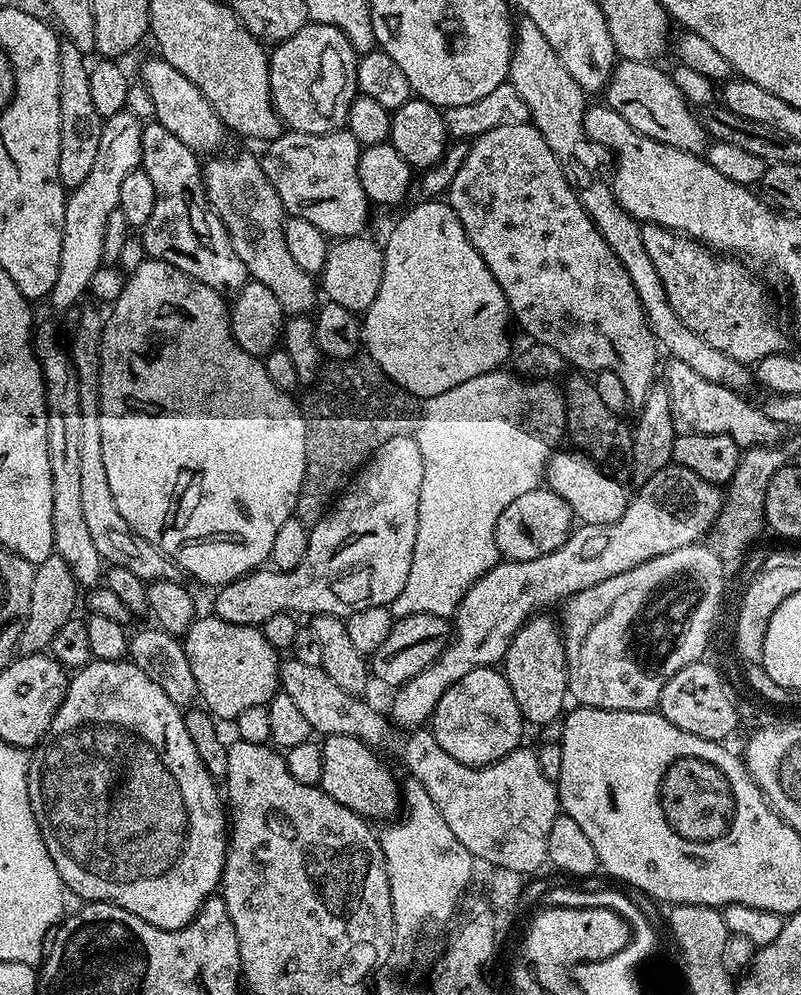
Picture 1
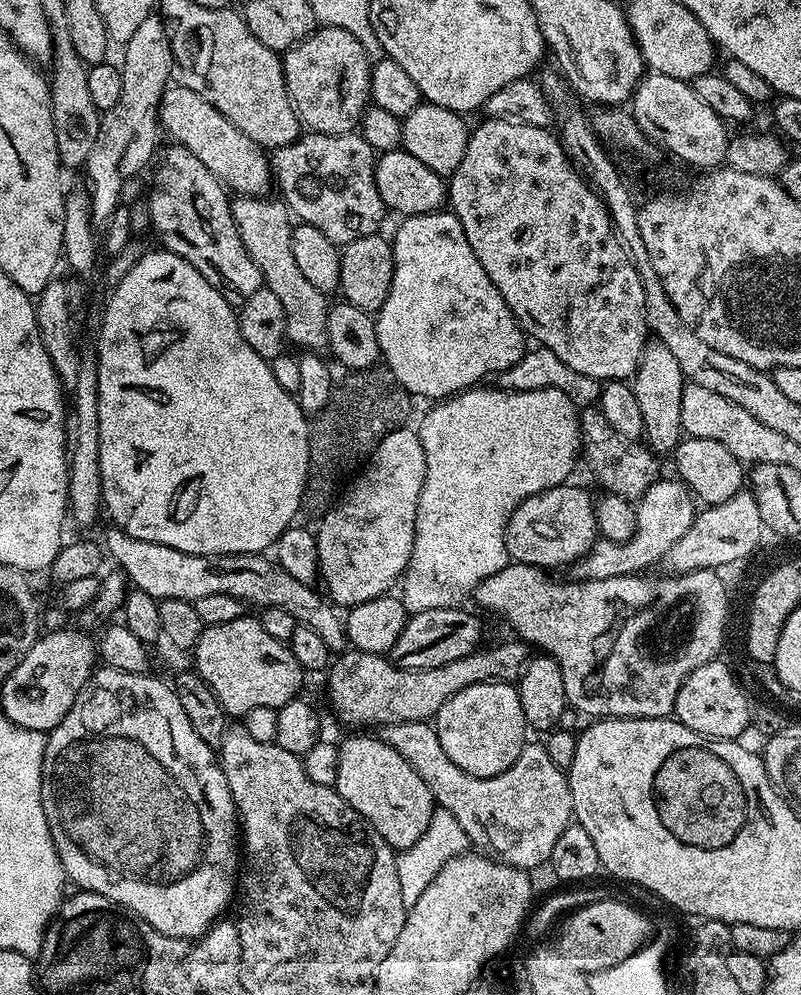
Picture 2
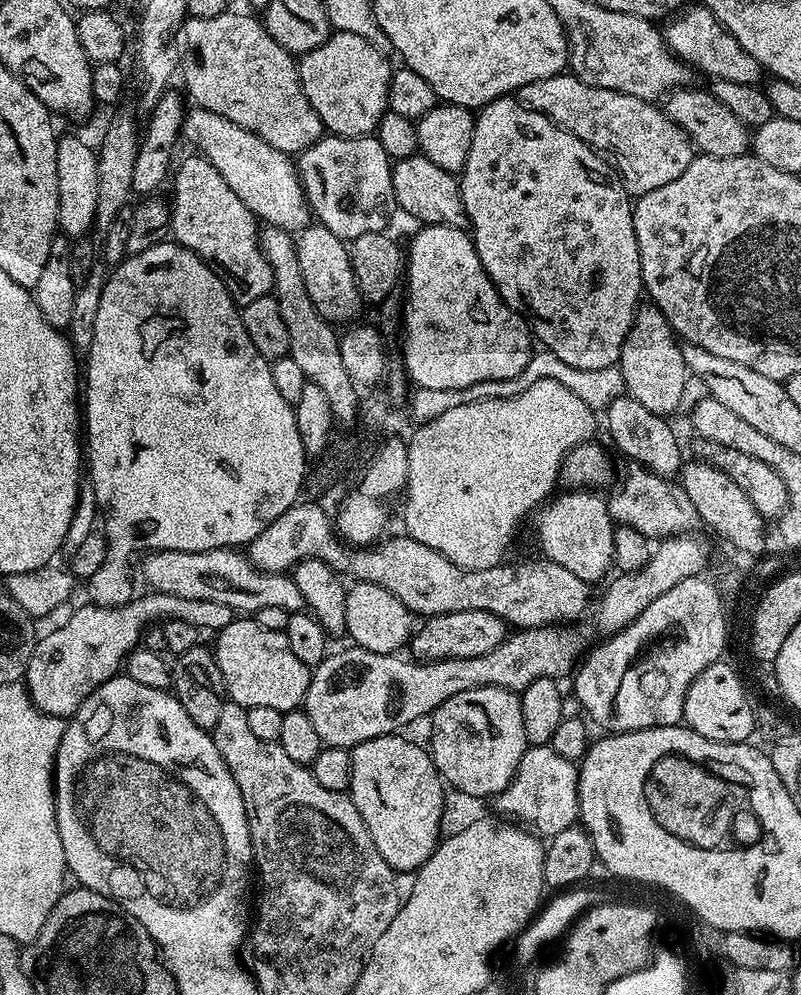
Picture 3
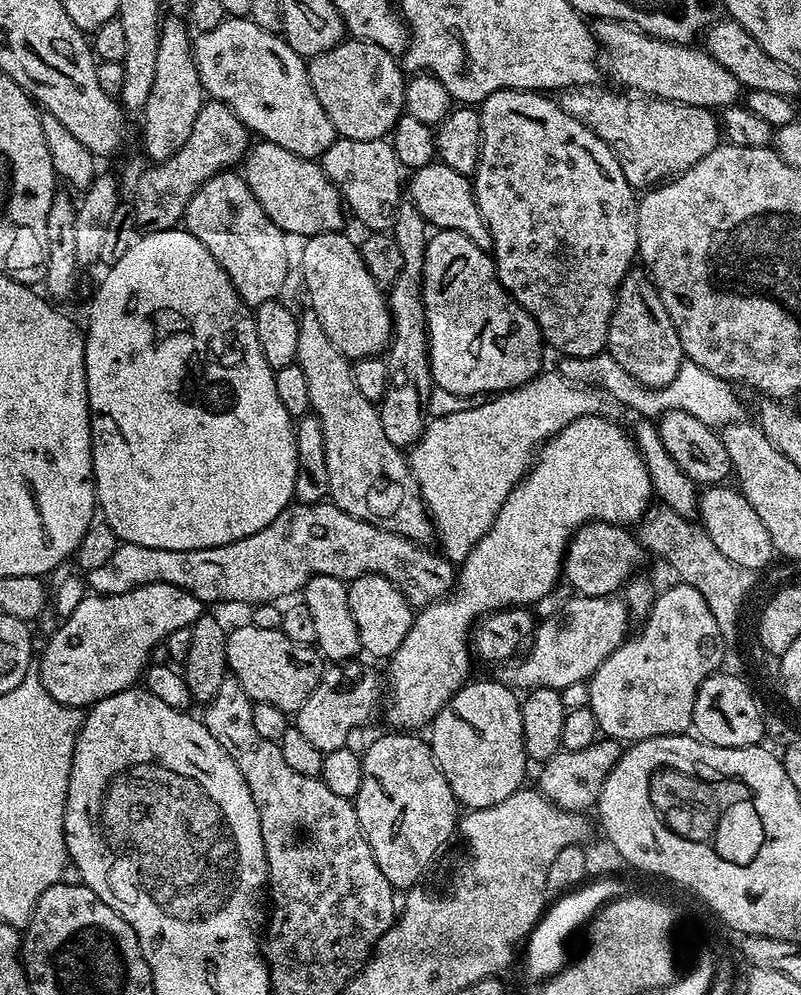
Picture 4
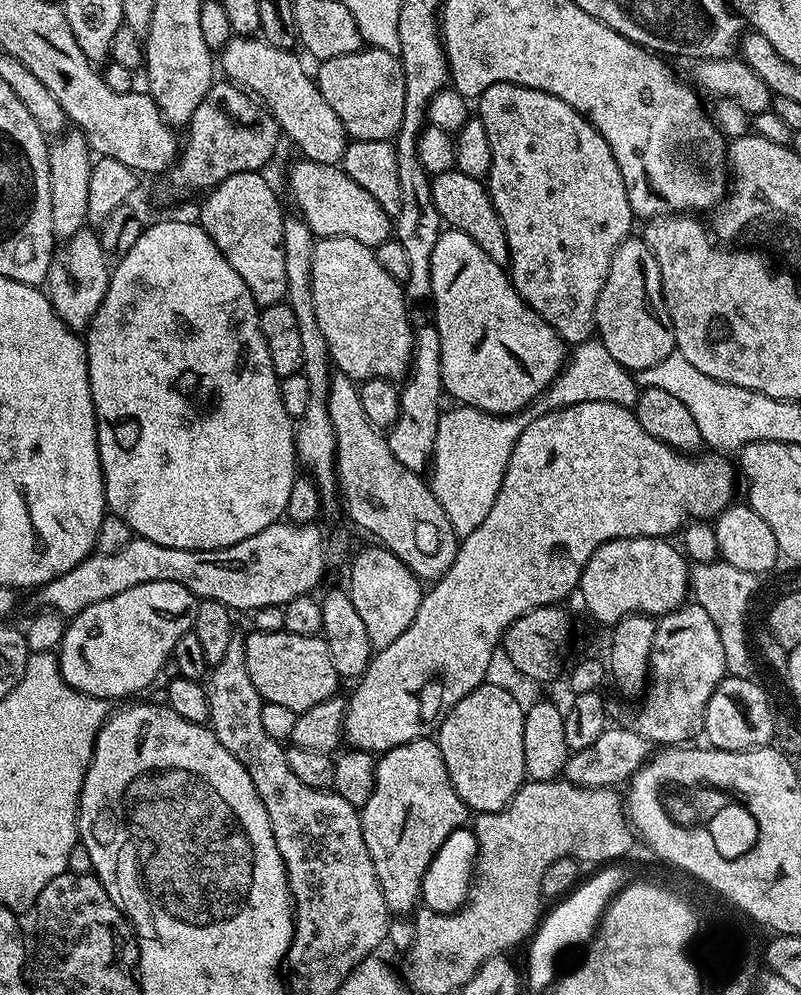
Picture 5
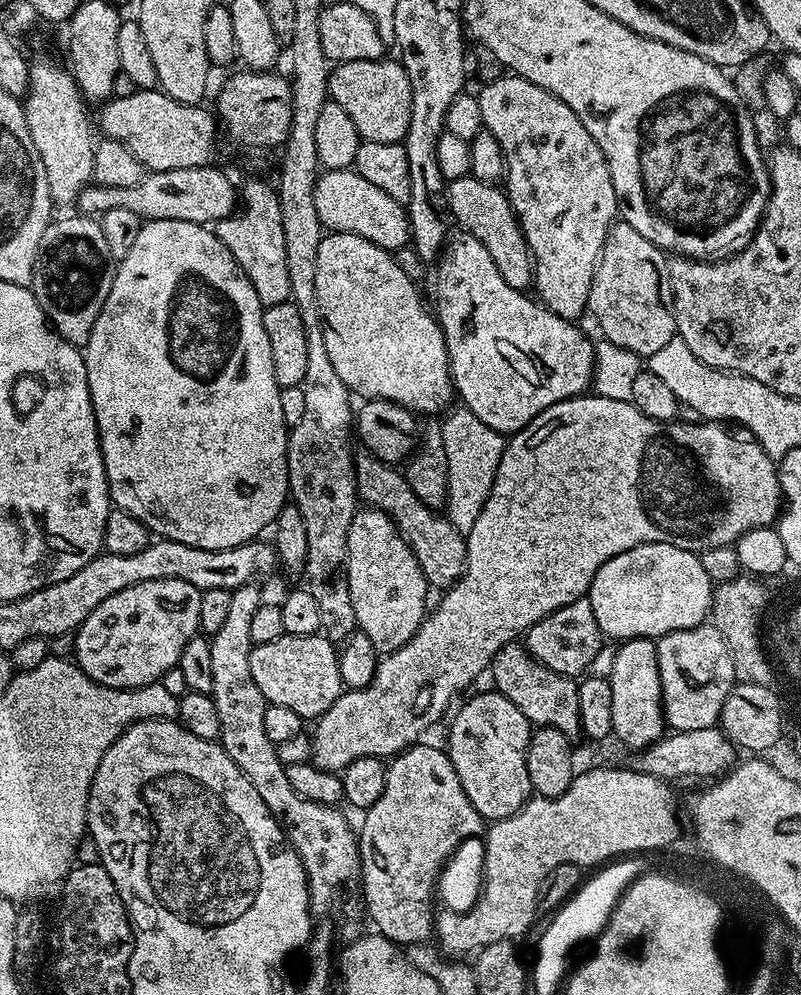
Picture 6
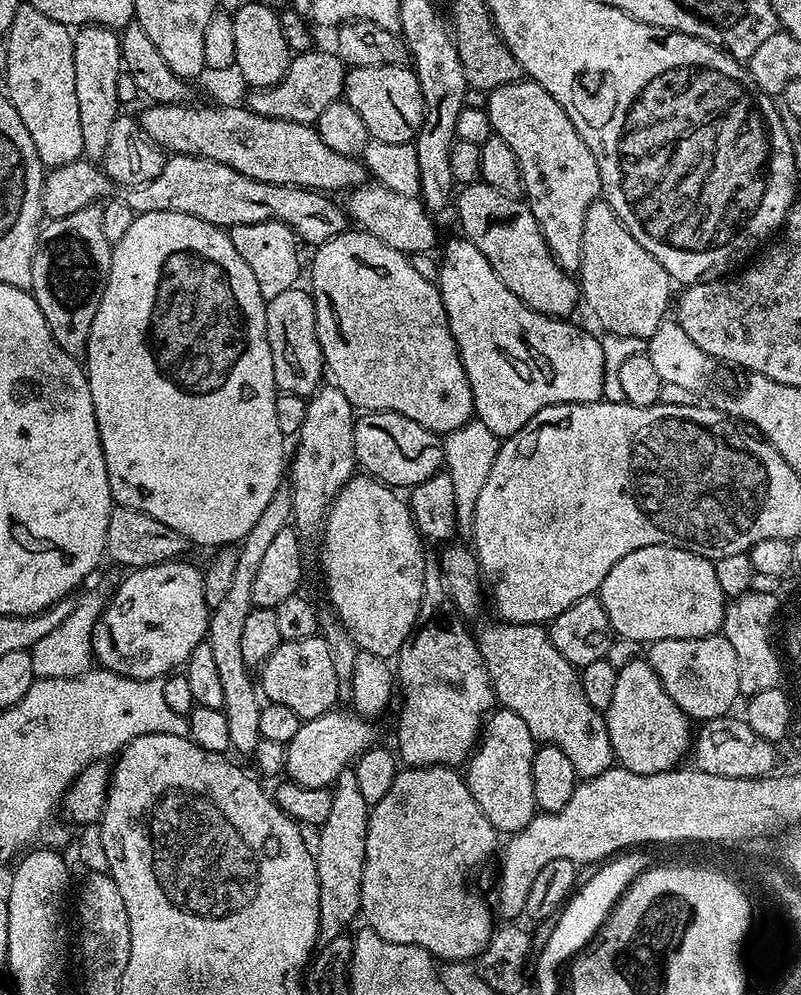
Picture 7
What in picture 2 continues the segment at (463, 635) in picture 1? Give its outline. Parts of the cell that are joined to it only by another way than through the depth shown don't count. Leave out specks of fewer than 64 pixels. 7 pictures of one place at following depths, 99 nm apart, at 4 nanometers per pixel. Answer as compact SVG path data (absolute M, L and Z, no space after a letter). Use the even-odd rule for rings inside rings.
M671 478L672 480L657 479L648 491L639 497L636 504L636 529L626 543L619 544L614 540L597 539L596 543L581 560L571 565L570 572L577 580L595 582L597 580L615 581L615 576L620 578L632 578L643 568L651 564L656 565L663 559L670 546L690 530L690 526L696 520L698 511L697 501L692 491L684 485L683 480Z

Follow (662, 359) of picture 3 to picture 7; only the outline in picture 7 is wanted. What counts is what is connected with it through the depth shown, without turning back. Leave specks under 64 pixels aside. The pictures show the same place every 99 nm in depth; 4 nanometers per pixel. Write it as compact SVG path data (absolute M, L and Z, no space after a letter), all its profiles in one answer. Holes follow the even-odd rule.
M603 198L593 202L586 210L578 283L583 303L588 303L589 310L604 327L603 331L614 336L647 341L669 315L674 300L674 281L666 274L662 262L658 262L654 254L642 250L634 234L626 230L618 214L614 214L614 210Z

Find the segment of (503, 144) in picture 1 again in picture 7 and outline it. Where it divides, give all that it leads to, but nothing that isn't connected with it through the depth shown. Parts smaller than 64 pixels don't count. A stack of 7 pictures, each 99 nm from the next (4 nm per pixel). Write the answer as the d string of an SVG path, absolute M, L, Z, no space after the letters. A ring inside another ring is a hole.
M521 78L512 84L498 86L487 93L486 100L488 100L486 111L492 131L495 136L502 138L502 142L506 142L506 146L510 146L510 150L514 150L514 158L520 168L523 199L534 214L544 235L544 241L550 246L556 265L563 272L579 273L582 258L582 226L586 226L586 210L602 196L598 162L594 162L590 146L582 142L566 110L562 110L562 106L554 102L551 94L531 78Z

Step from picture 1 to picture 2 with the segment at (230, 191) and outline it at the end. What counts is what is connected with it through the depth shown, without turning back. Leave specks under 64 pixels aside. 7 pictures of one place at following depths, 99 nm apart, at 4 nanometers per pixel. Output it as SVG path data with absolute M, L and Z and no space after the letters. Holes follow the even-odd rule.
M237 195L232 200L232 217L240 230L240 237L258 270L264 279L263 287L269 288L282 302L286 314L288 340L296 343L300 350L328 347L328 309L330 307L325 293L314 290L308 279L302 275L298 261L294 259L292 245L293 221L288 221L290 212L279 199L268 200L258 196Z

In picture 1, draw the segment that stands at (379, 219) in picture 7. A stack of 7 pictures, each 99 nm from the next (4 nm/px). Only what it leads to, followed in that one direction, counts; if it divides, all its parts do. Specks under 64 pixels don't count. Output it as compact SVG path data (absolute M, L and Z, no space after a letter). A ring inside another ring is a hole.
M162 58L155 59L146 61L140 68L140 80L152 99L153 110L156 111L155 123L166 126L166 130L170 130L170 134L174 134L174 138L178 138L178 142L182 142L190 151L197 154L215 153L219 149L216 147L226 137L224 123L218 118L210 102L206 102L202 90L198 90L198 86L190 82L190 78L178 74L178 70L170 66L170 62Z

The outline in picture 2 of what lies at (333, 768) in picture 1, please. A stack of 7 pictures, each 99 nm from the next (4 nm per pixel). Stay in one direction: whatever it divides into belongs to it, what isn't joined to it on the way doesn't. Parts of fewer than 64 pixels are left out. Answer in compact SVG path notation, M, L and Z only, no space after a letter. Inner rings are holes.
M352 736L339 741L338 778L335 789L357 814L367 820L376 833L394 850L414 846L430 826L434 811L432 792L418 778L418 770L388 743L372 736Z

